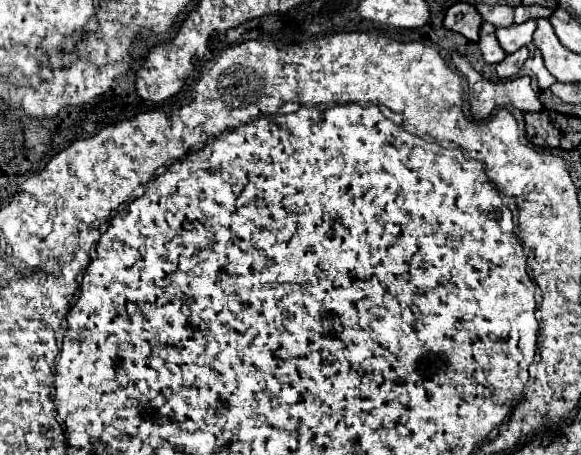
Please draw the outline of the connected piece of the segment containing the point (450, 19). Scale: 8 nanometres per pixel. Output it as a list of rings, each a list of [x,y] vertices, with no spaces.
[[[468,2],[454,4],[446,12],[446,18],[444,18],[446,28],[450,28],[454,32],[460,32],[462,36],[466,36],[472,42],[478,40],[480,24],[482,24],[482,16],[478,16],[478,10]]]

